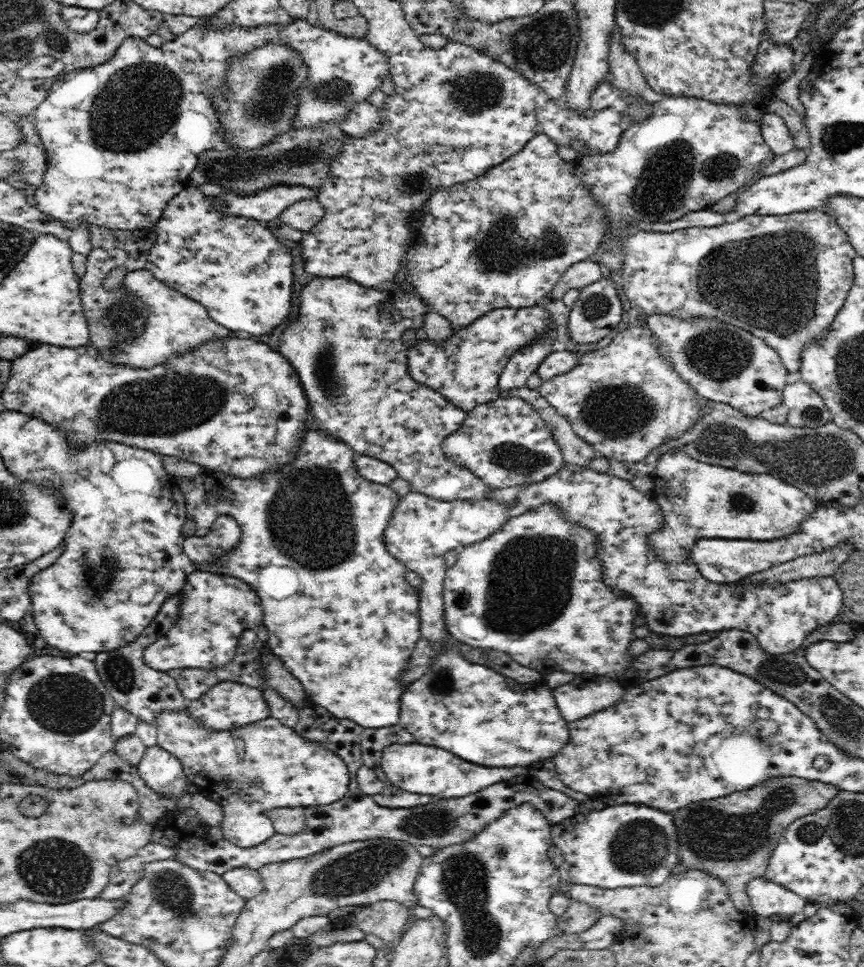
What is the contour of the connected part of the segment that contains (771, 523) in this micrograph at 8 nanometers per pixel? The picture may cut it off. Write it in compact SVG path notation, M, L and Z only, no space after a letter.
M670 449L659 456L655 471L651 474L654 489L650 497L659 504L663 514L661 529L647 536L648 544L658 560L684 562L690 558L690 549L698 540L740 539L772 540L781 539L799 531L804 518L816 508L816 503L799 487L788 484L768 473L749 473L720 465L706 464L692 458L685 450Z

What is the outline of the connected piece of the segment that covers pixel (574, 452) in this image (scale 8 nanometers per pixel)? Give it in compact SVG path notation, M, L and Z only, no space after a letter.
M527 386L499 392L500 396L514 395L528 401L538 411L538 414L551 428L554 440L559 444L565 463L588 466L590 459L598 456L593 446L580 438L574 432L568 419L560 416L558 411L539 393L539 389L532 390Z

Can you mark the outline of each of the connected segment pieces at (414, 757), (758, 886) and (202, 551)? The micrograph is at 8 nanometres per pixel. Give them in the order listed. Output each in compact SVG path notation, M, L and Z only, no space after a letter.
M396 742L386 746L383 748L381 765L388 780L392 781L394 786L411 793L432 794L433 797L449 799L463 797L478 792L490 784L526 774L526 768L522 766L484 768L478 764L468 764L466 760L452 756L452 752L444 752L442 748L423 745L418 742L404 744Z
M765 876L749 880L745 891L751 902L751 911L763 917L780 914L792 918L807 903L801 896Z
M220 515L207 535L185 537L183 549L197 570L212 572L210 564L221 560L222 556L234 554L241 536L238 521L232 515Z

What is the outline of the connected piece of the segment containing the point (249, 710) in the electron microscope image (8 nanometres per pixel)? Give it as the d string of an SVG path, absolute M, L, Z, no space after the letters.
M220 681L209 688L200 698L187 703L187 712L192 719L198 721L202 727L219 732L241 728L242 726L258 723L270 717L268 704L263 697L263 689L234 681Z

